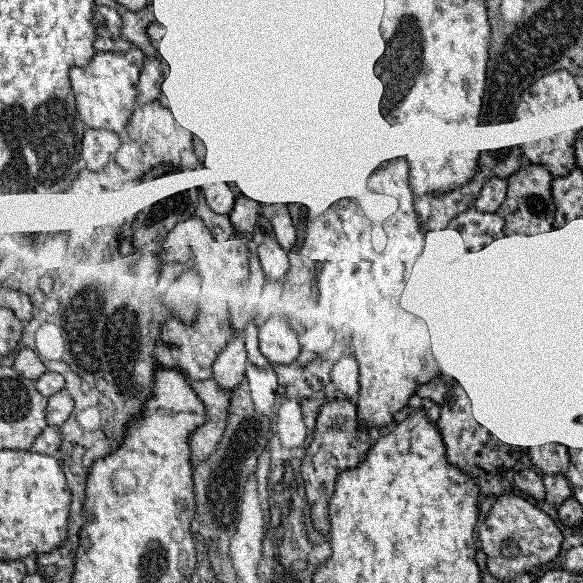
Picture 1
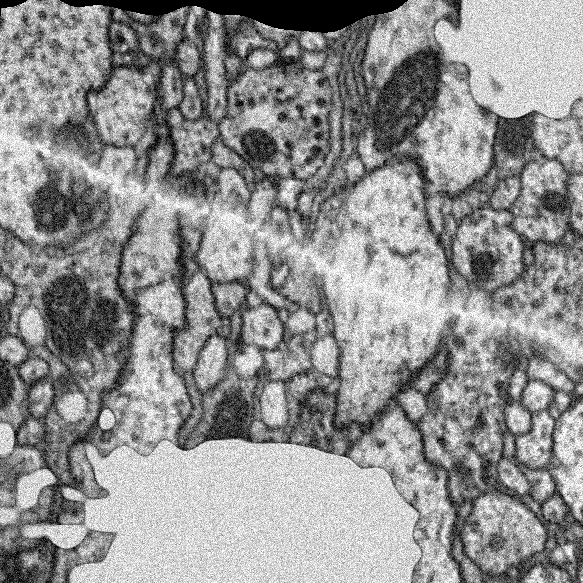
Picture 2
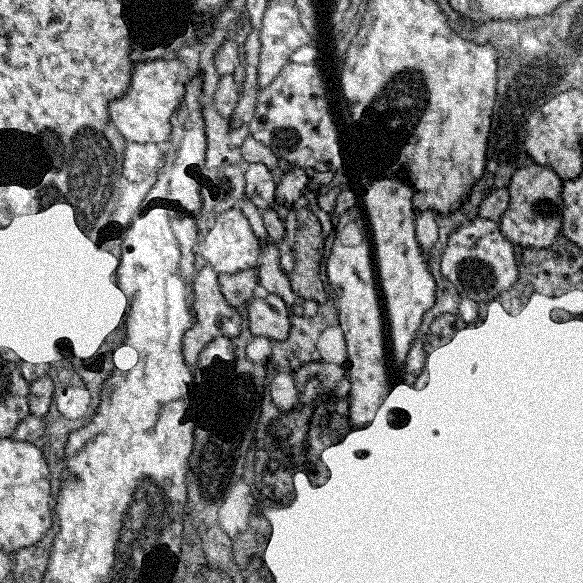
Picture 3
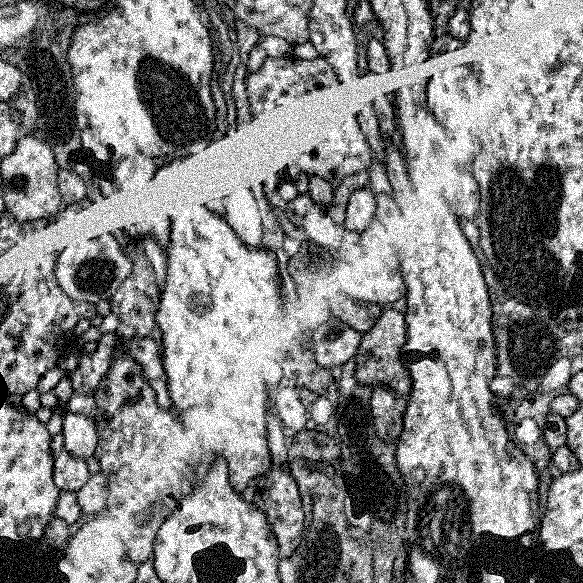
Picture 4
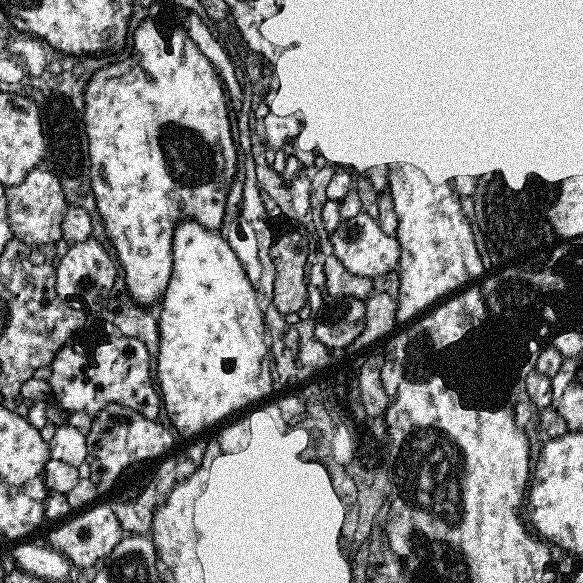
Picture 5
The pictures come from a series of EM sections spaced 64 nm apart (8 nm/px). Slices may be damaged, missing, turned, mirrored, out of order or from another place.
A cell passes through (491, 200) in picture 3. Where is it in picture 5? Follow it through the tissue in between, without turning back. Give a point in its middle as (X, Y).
(76, 227)

